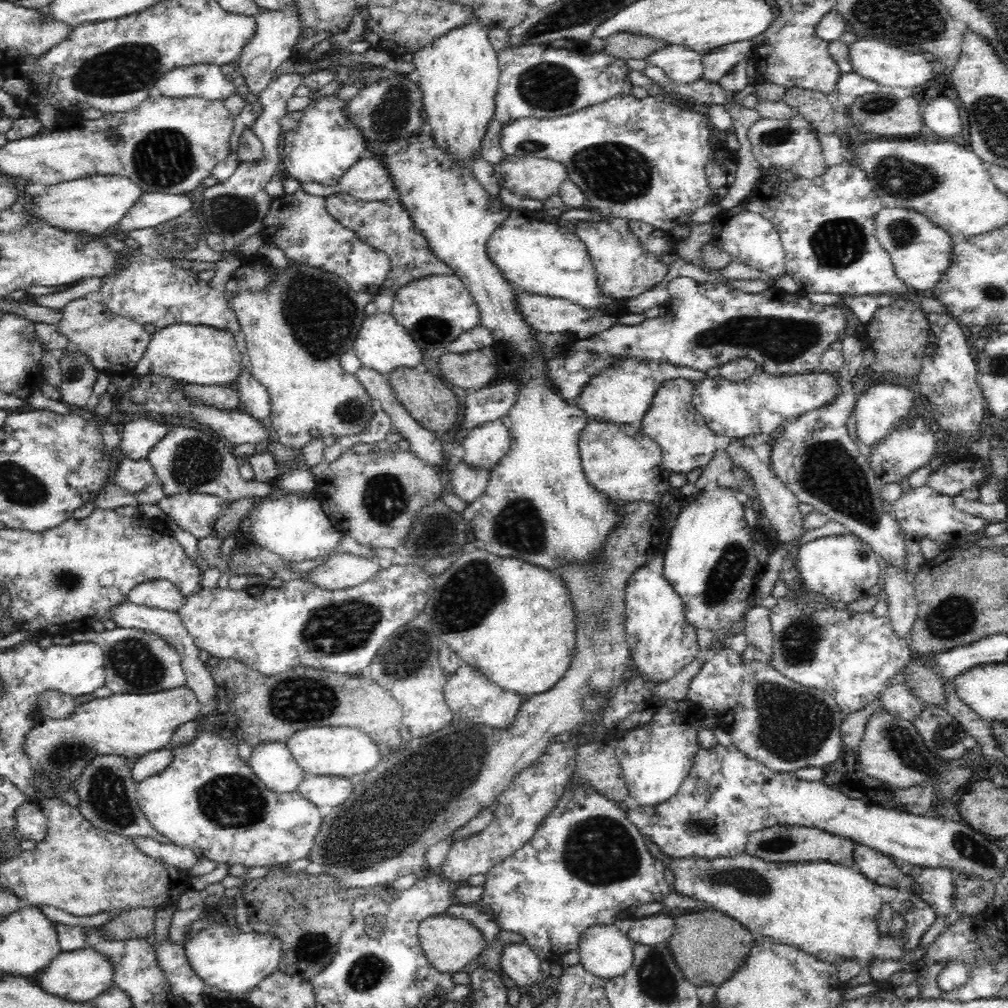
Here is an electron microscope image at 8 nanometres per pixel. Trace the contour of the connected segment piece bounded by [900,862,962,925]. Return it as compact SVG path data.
M900 862L900 865L916 879L918 895L932 906L936 916L944 913L948 917L946 920L948 925L962 917L953 909L952 893L955 875L950 869L928 869L904 862Z

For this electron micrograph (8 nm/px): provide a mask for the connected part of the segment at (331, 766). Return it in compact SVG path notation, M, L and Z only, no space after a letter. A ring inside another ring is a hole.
M316 726L304 728L285 742L299 767L308 774L321 776L345 776L356 778L358 774L374 768L380 762L378 748L364 731L348 727Z

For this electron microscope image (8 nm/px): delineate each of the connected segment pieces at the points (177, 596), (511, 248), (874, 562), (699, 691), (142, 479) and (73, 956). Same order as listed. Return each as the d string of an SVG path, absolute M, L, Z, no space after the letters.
M168 580L147 581L133 588L128 601L136 606L148 606L170 612L178 611L185 602L180 587Z
M514 209L514 212L510 212L508 218L492 232L486 250L517 294L524 292L544 297L565 298L566 301L586 308L605 307L613 303L601 293L594 261L590 258L586 244L576 235L576 222L563 220L560 216L548 216L540 210Z
M838 534L836 536L824 536L811 540L799 547L797 568L802 581L808 585L808 589L826 596L831 602L851 603L860 600L867 595L868 590L879 581L880 559L872 551L872 548L852 534Z
M722 647L715 653L714 658L710 658L704 663L703 670L694 678L692 684L690 684L690 690L688 690L688 699L695 702L701 709L714 710L717 716L717 723L715 726L717 728L722 728L726 732L729 732L731 736L731 742L739 750L740 753L744 754L752 760L760 762L765 767L775 770L777 773L792 773L797 768L802 768L803 766L819 766L826 767L832 763L838 761L843 756L843 743L842 734L840 732L840 726L842 726L842 720L844 718L844 712L840 710L836 699L832 694L824 691L810 688L809 686L802 686L784 677L770 665L768 662L757 661L755 659L746 662L744 658L736 650L732 650L731 647Z
M124 456L119 463L114 482L132 492L136 504L137 492L140 492L149 482L157 480L154 467L148 458L132 459Z
M91 948L75 951L63 950L34 978L36 978L34 984L38 985L44 992L68 1002L92 1001L93 998L106 992L115 984L110 961Z

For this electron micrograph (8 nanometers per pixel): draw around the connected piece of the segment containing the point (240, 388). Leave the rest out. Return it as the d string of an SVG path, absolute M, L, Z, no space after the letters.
M242 358L239 375L233 380L233 387L239 396L245 412L269 423L270 403L266 387L252 376L248 360Z

